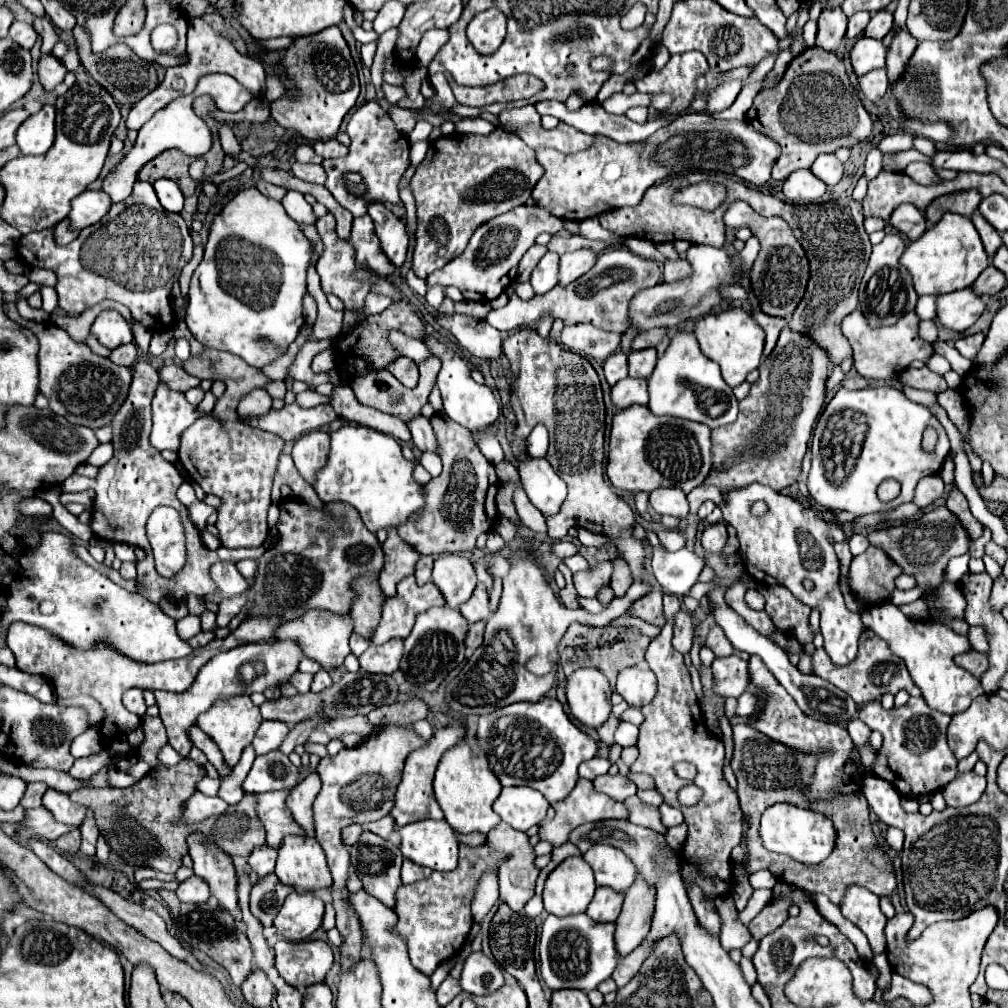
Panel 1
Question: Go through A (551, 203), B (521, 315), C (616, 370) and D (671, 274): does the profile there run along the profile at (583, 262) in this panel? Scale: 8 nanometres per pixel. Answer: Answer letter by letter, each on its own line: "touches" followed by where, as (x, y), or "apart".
A: apart
B: touches (580, 276)
C: apart
D: apart

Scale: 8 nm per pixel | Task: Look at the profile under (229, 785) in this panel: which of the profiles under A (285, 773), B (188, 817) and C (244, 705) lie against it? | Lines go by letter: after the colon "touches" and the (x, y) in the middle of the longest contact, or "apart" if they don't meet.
A: touches (246, 775)
B: touches (223, 799)
C: touches (241, 755)

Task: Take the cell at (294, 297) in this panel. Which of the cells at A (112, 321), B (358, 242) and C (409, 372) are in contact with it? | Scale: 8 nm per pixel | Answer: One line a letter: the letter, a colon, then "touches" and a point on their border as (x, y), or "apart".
A: apart
B: apart
C: apart

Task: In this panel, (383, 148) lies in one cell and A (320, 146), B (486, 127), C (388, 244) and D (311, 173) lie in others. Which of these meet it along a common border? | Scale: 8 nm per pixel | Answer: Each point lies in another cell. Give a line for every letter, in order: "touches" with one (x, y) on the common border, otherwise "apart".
A: touches (338, 156)
B: apart
C: touches (386, 207)
D: touches (325, 173)

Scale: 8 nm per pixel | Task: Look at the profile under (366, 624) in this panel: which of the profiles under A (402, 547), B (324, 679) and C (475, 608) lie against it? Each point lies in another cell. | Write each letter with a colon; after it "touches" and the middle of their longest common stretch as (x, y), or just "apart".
A: touches (380, 586)
B: apart
C: apart

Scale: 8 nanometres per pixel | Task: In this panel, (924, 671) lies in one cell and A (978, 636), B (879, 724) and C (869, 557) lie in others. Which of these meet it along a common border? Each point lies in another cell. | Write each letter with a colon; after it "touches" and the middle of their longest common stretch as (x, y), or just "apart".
A: touches (969, 642)
B: touches (934, 709)
C: touches (877, 606)

